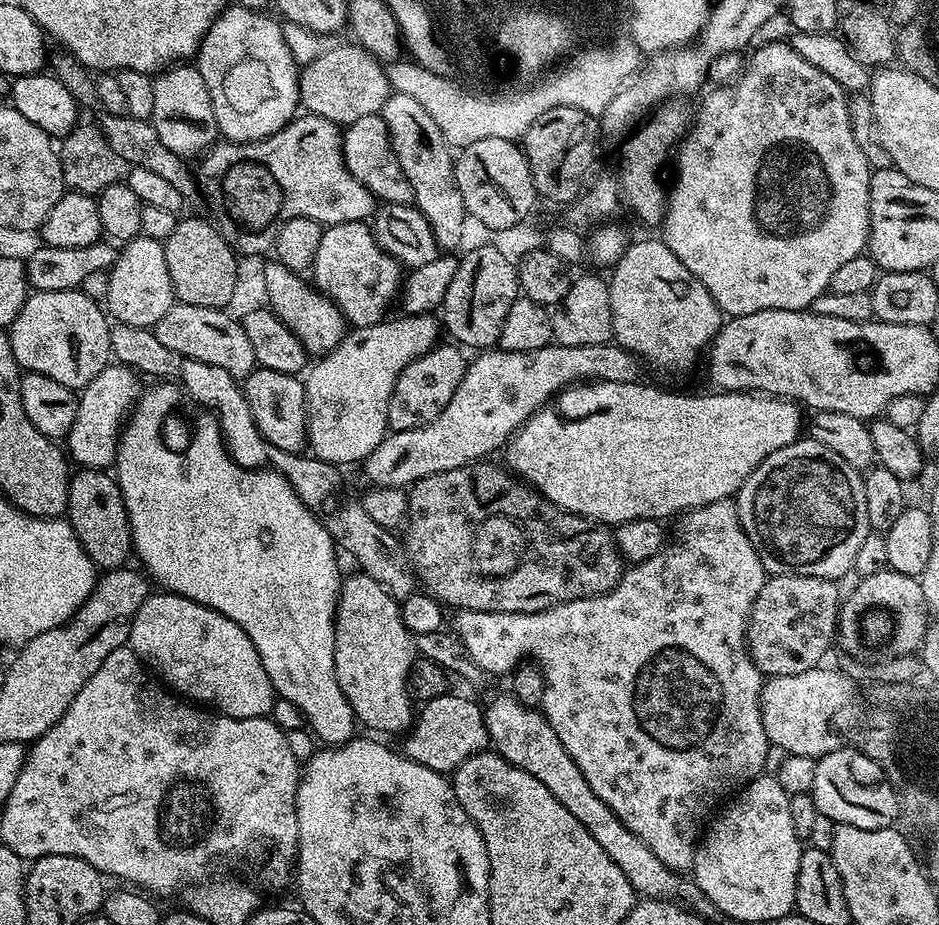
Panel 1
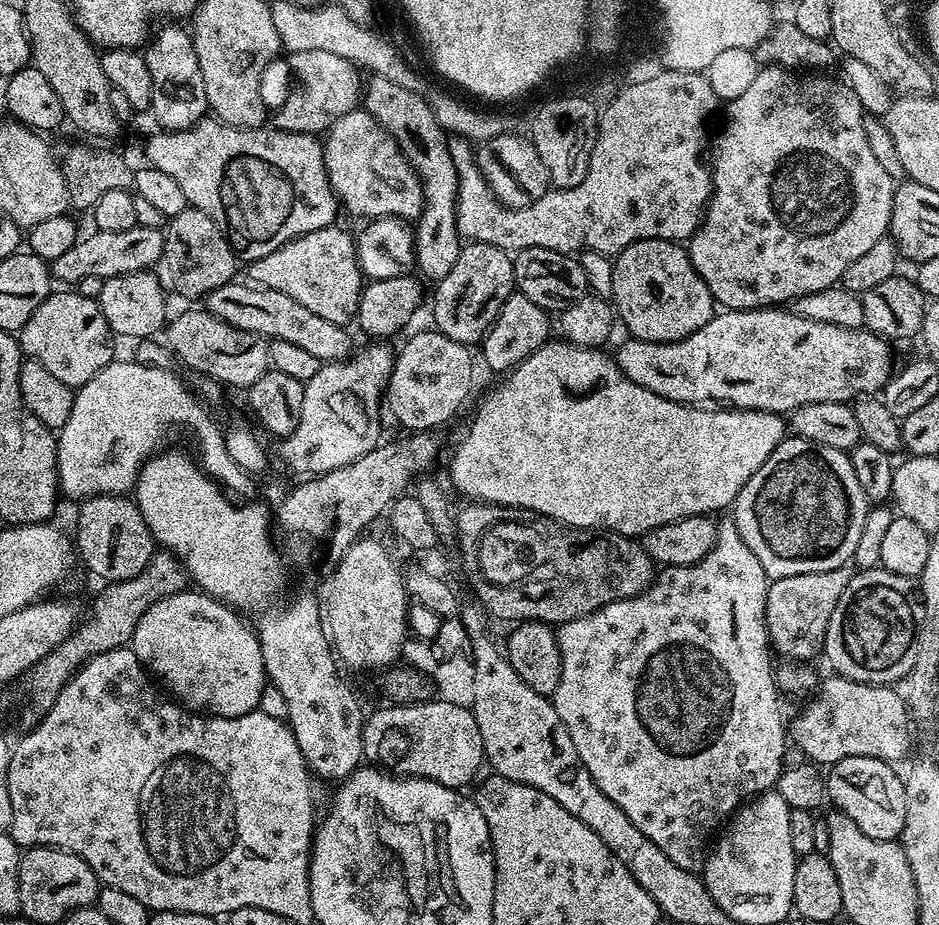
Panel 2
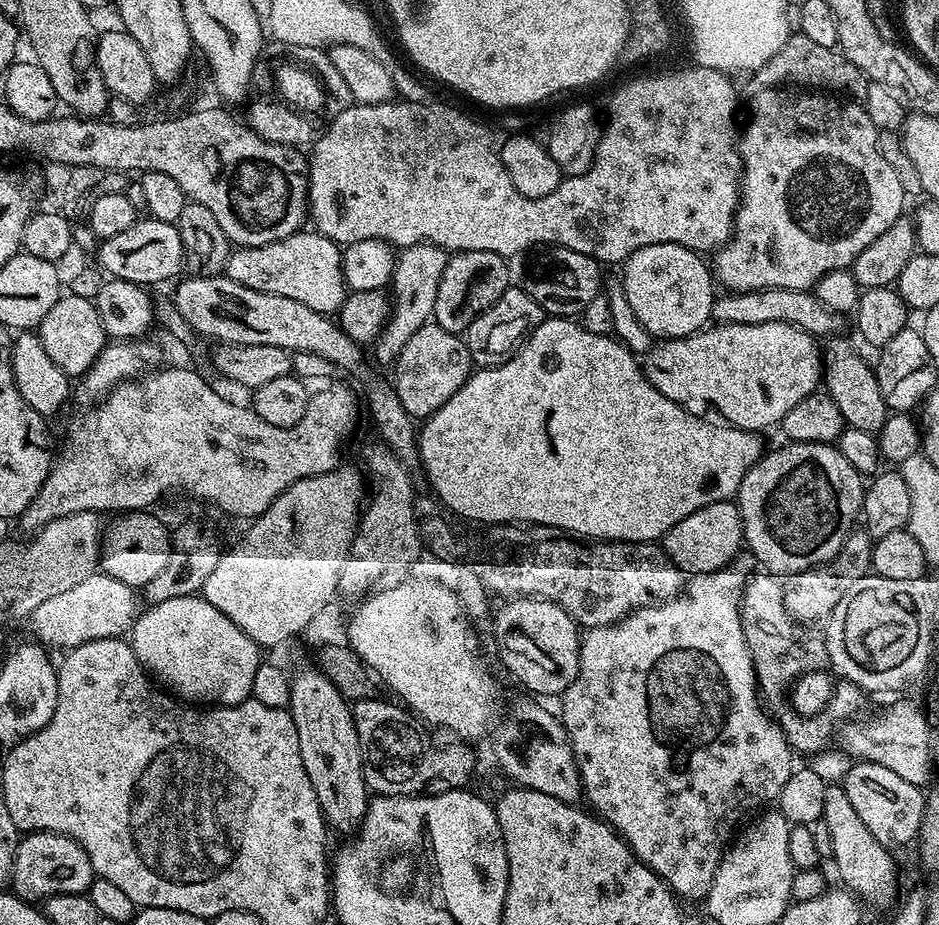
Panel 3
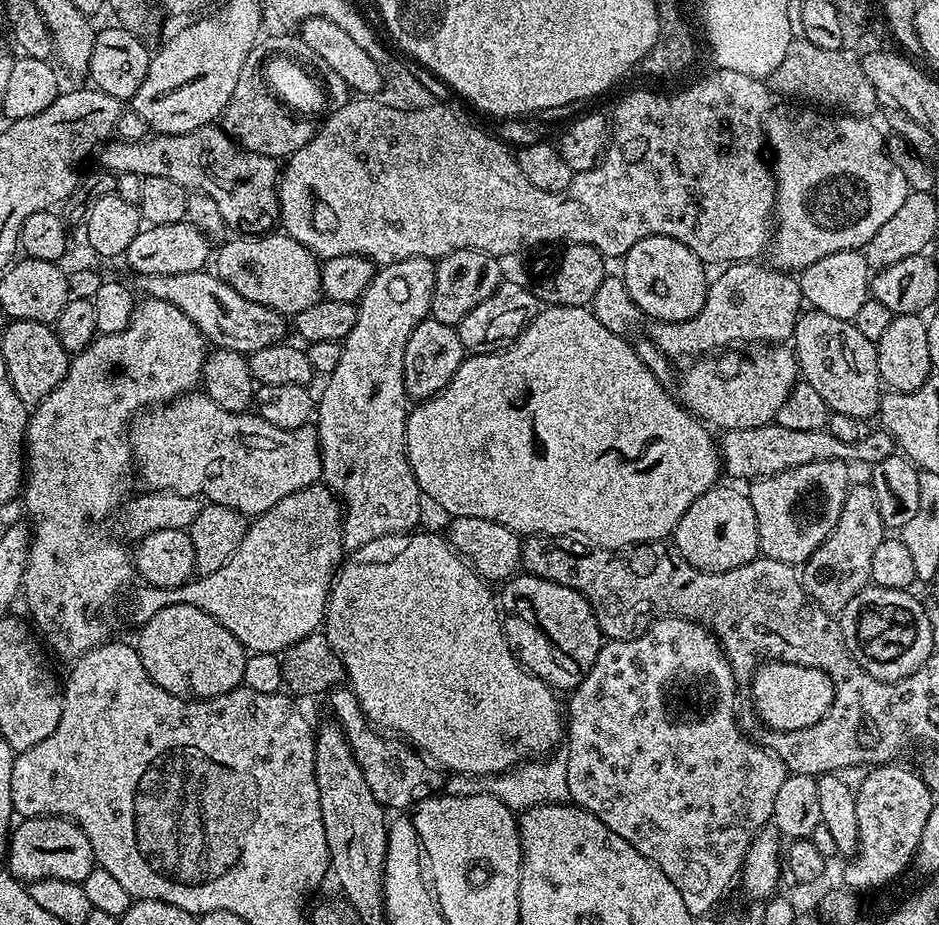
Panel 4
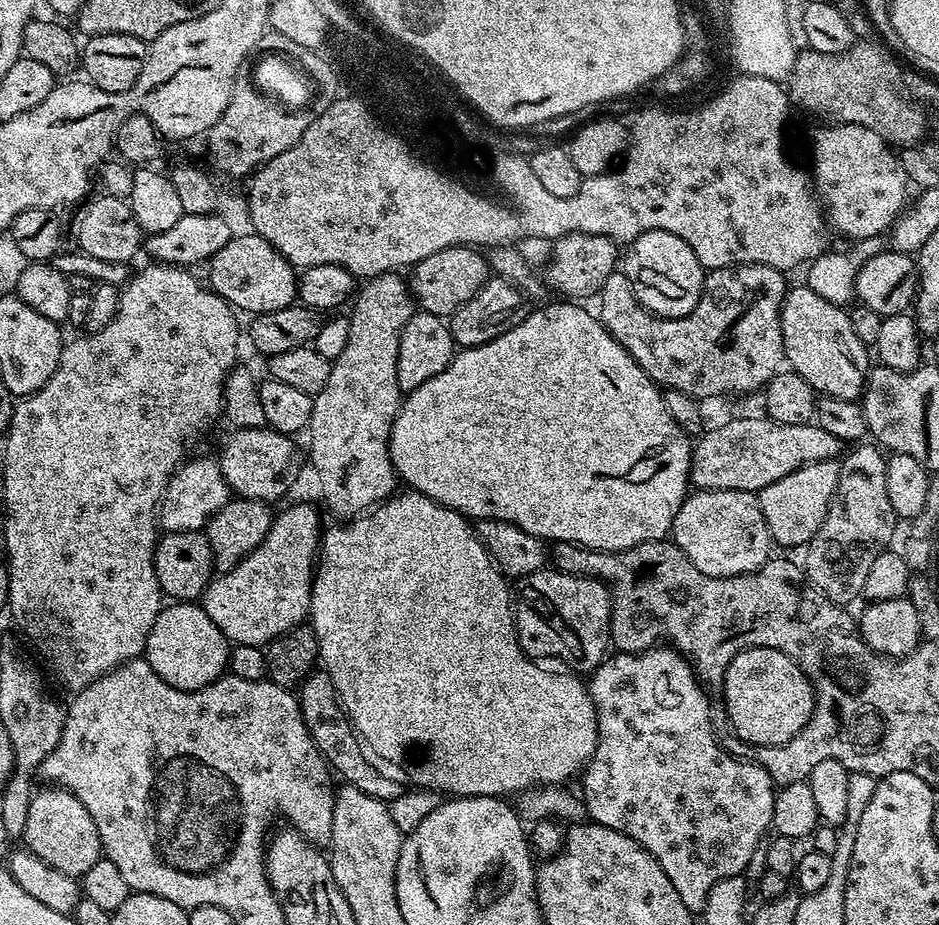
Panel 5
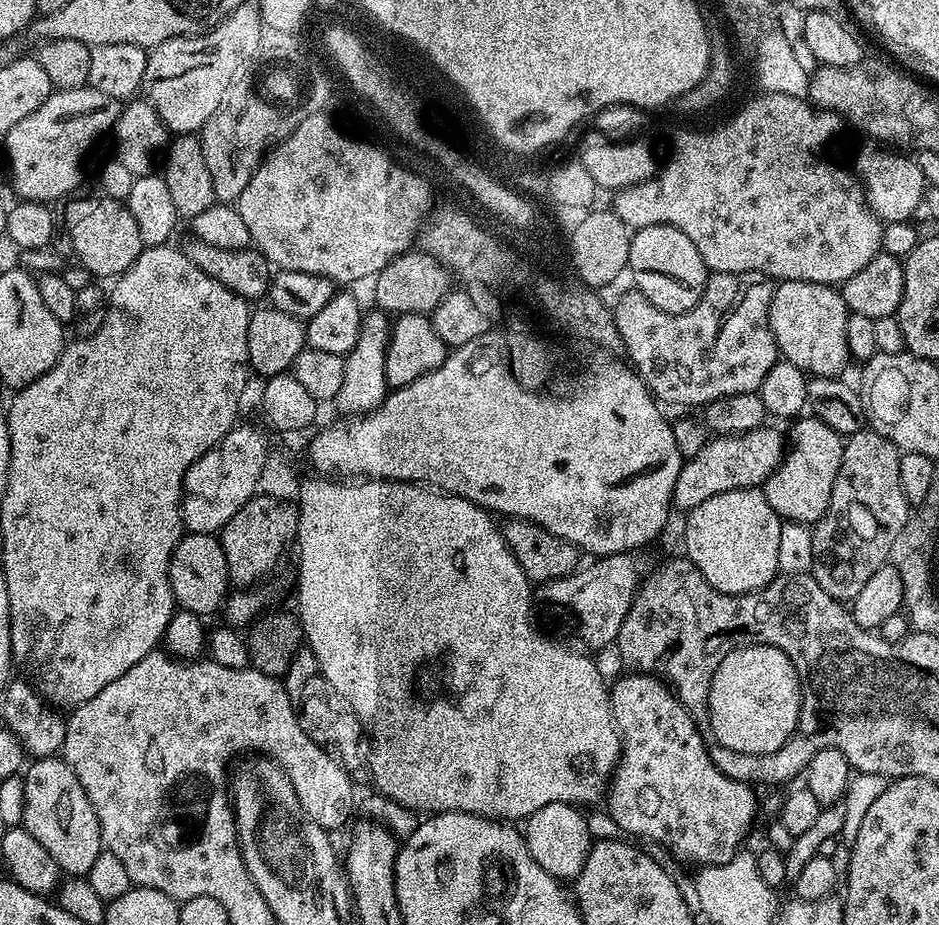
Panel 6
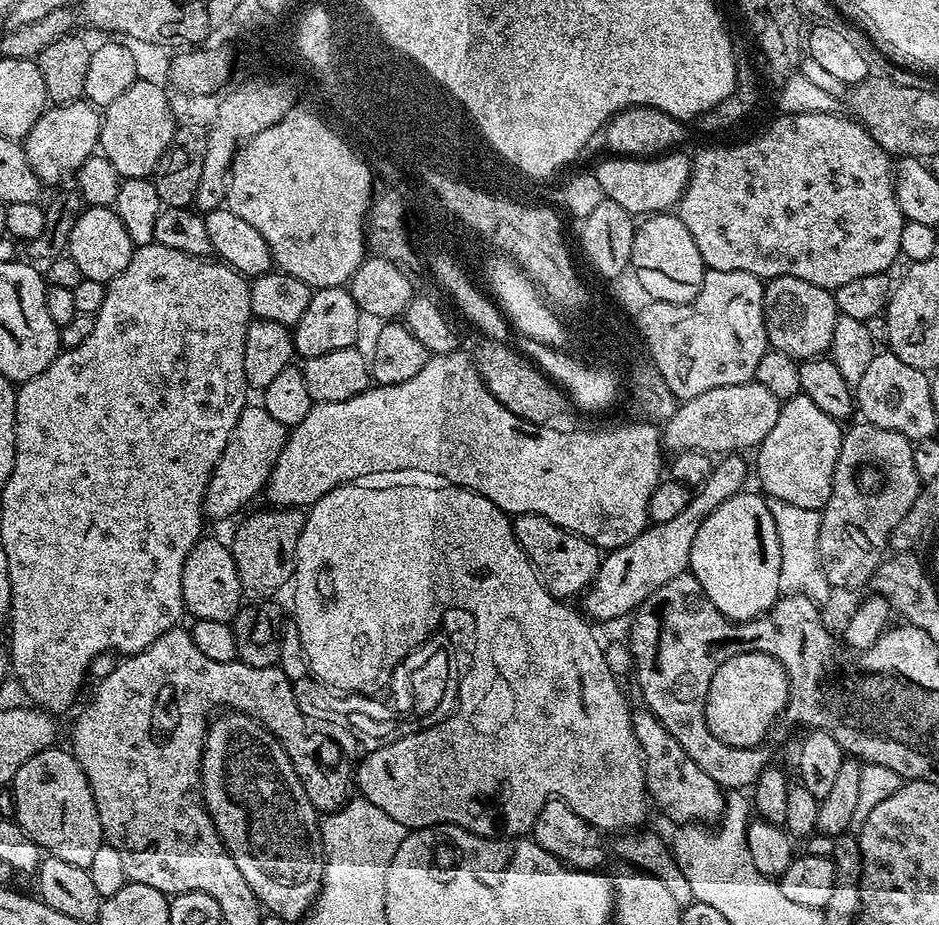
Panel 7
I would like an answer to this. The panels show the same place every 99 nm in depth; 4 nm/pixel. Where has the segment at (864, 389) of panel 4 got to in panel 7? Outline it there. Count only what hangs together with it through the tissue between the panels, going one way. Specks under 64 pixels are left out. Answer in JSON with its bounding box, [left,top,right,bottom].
[764,276,837,361]

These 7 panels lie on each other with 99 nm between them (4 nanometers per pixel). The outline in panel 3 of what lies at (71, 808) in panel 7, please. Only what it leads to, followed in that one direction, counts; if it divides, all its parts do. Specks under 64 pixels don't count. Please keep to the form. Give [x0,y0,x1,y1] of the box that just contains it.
[11,832,94,902]

